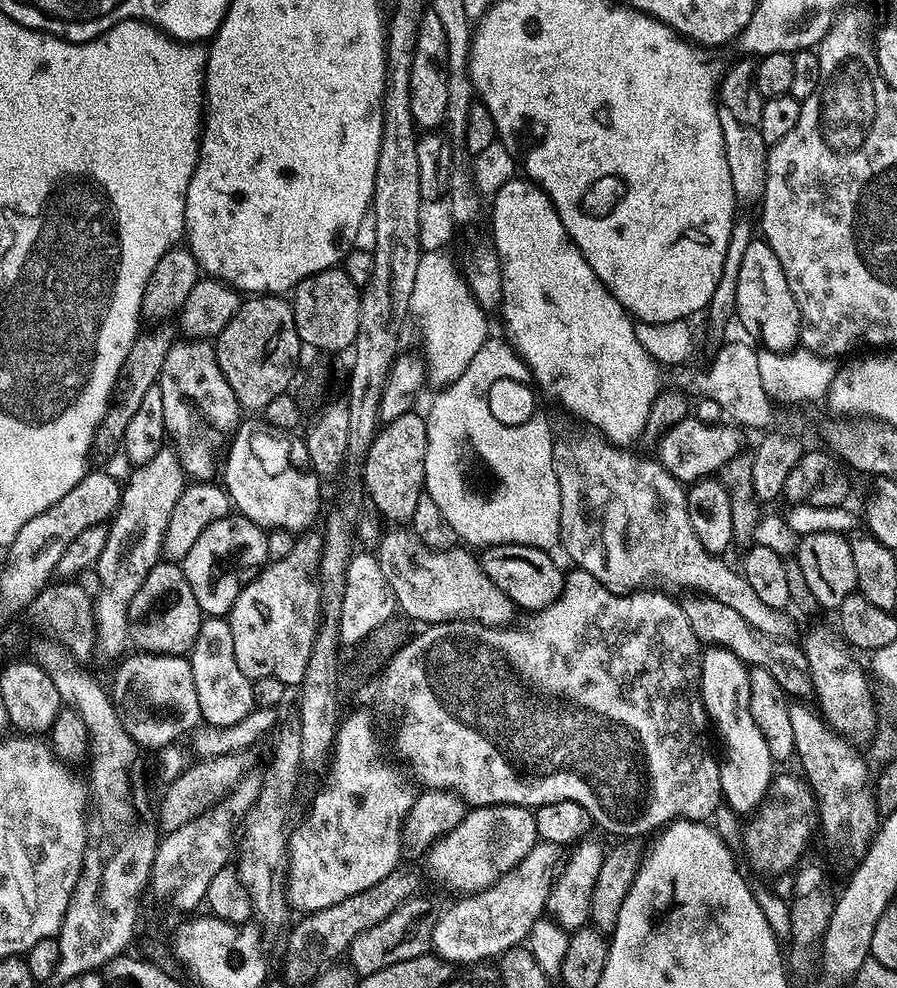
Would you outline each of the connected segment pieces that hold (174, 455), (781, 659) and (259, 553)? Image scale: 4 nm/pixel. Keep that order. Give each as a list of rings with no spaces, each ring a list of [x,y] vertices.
[[[171,447],[160,449],[150,462],[137,464],[131,469],[132,477],[123,485],[120,494],[120,505],[110,521],[106,546],[98,558],[94,575],[100,579],[100,593],[94,596],[96,605],[96,646],[102,653],[120,652],[129,647],[128,611],[138,586],[146,582],[146,574],[158,563],[161,563],[164,552],[166,530],[174,514],[178,498],[182,498],[186,487],[186,473],[180,455]]]
[[[697,595],[692,598],[692,601],[687,601],[684,604],[684,613],[690,618],[690,630],[694,630],[694,634],[700,640],[701,645],[713,648],[729,648],[742,663],[754,668],[770,670],[774,682],[778,682],[778,686],[782,686],[782,690],[788,693],[789,697],[808,698],[813,695],[812,678],[808,673],[806,654],[799,643],[791,644],[788,638],[777,638],[758,630],[758,626],[750,626],[750,622],[746,622],[746,618],[742,618],[742,614],[737,614],[732,607],[726,606],[723,602],[711,600],[709,596]]]
[[[239,514],[223,516],[198,534],[198,542],[190,546],[182,567],[186,582],[190,582],[190,590],[194,590],[194,598],[198,598],[198,606],[205,617],[224,618],[232,611],[238,594],[242,594],[244,587],[269,563],[267,537],[268,532],[259,524]]]

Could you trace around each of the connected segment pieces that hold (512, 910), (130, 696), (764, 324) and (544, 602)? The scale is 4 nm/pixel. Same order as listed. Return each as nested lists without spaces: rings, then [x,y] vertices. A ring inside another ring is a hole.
[[[538,842],[518,866],[498,878],[485,892],[461,899],[461,904],[446,909],[440,917],[437,915],[432,926],[431,951],[453,966],[476,966],[491,961],[488,960],[491,956],[499,958],[511,948],[523,945],[530,926],[545,911],[550,881],[562,860],[556,852],[559,852],[557,845]]]
[[[141,651],[135,655],[125,655],[117,666],[116,677],[110,683],[110,699],[141,749],[159,750],[175,745],[179,736],[187,737],[202,724],[192,661],[187,655],[157,656],[155,652]]]
[[[754,238],[750,246],[746,246],[742,266],[739,266],[734,316],[740,319],[753,341],[761,340],[764,343],[761,345],[771,352],[786,352],[797,347],[802,327],[800,311],[794,294],[790,294],[786,274],[782,274],[782,262],[774,258],[774,250],[770,250],[763,238]]]
[[[493,544],[481,552],[484,553],[479,553],[478,563],[486,578],[490,578],[490,582],[494,582],[494,586],[498,586],[498,590],[502,590],[502,594],[506,594],[517,609],[539,610],[550,606],[564,590],[565,573],[560,572],[545,549],[525,544]]]

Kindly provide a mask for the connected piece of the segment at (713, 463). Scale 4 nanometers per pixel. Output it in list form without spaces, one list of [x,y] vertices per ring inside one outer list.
[[[688,415],[682,422],[670,426],[659,437],[660,453],[658,459],[666,471],[678,481],[695,482],[719,473],[730,462],[730,458],[741,455],[745,433],[728,422],[706,424]]]

